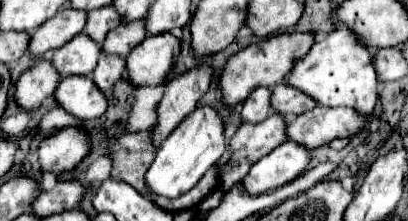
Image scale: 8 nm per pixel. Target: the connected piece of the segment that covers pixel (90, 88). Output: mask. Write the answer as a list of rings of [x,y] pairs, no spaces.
[[[88,75],[62,79],[54,91],[54,97],[64,111],[80,121],[96,119],[108,107],[106,95],[94,85]]]

